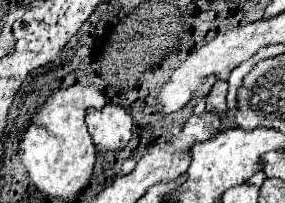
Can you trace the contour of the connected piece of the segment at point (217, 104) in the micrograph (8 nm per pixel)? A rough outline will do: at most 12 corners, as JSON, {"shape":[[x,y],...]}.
{"shape":[[215,81],[207,99],[207,111],[223,115],[227,81]]}

